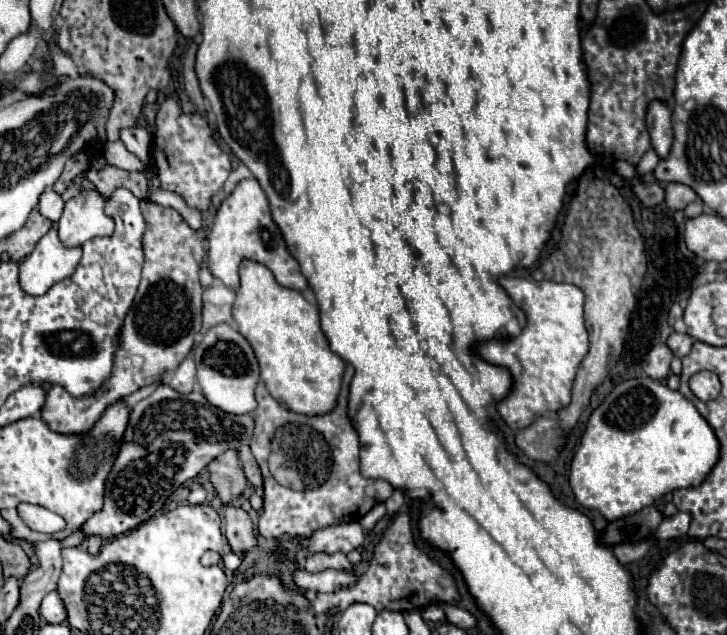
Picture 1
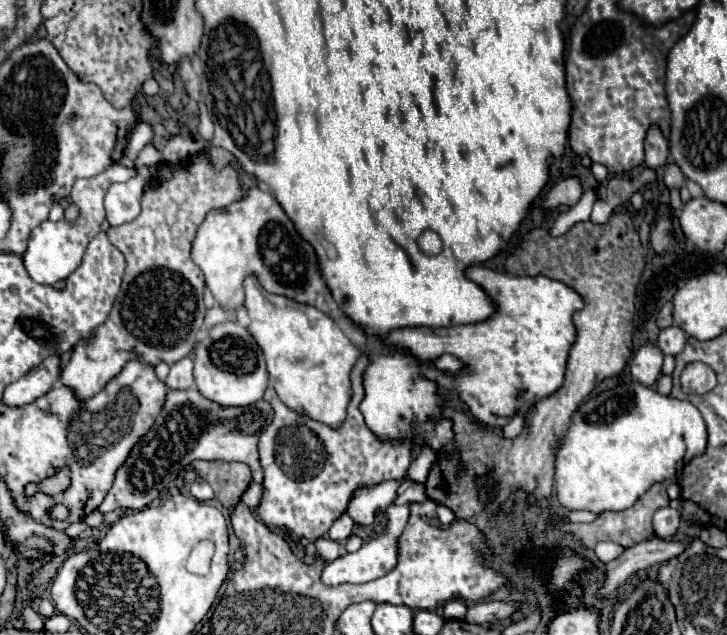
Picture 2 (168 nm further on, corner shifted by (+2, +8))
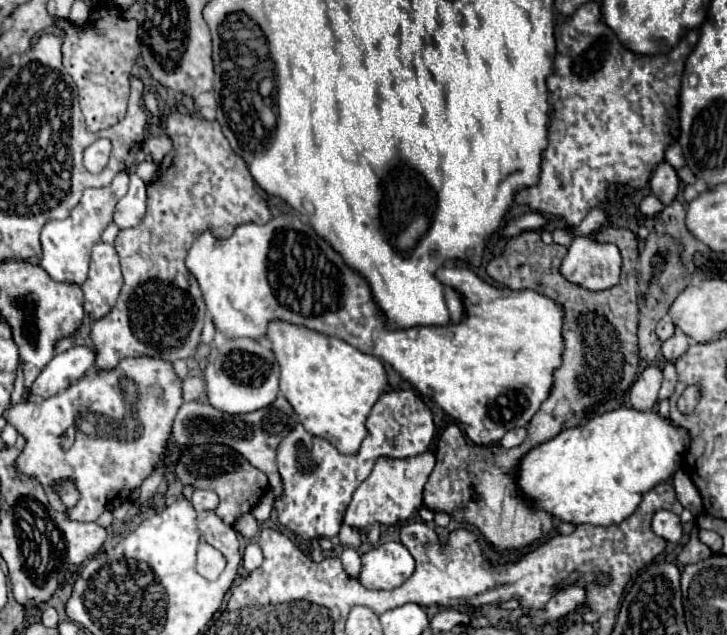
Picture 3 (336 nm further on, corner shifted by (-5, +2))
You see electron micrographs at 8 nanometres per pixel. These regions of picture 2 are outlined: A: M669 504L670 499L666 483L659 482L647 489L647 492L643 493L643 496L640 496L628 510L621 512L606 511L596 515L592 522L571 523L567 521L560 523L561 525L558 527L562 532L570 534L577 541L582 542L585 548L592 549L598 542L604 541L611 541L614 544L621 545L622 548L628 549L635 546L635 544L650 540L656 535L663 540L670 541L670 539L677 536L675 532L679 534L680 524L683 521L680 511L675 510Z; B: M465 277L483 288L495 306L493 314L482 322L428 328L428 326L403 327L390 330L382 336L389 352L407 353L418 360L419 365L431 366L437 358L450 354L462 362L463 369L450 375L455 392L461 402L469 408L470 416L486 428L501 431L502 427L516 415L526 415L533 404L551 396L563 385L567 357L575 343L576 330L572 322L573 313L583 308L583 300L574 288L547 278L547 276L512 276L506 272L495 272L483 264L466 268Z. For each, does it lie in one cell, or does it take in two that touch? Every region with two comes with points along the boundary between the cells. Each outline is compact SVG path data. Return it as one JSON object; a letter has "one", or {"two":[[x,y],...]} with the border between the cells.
{"A":{"two":[[669,506],[660,507],[651,518],[655,535]]},"B":"one"}

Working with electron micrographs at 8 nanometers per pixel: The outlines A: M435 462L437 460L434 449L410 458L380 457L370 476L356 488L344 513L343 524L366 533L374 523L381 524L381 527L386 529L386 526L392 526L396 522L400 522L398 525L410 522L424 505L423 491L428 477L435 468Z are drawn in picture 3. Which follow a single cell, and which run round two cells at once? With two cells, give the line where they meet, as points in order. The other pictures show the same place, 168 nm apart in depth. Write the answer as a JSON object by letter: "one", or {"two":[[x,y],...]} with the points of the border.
{"A":"one"}

